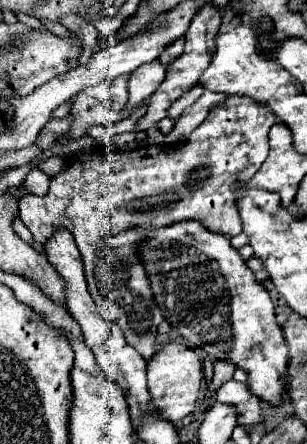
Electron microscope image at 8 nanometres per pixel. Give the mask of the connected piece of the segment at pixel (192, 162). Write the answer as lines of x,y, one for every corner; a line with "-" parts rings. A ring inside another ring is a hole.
226,98
222,104
214,106
208,118
196,130
192,130
186,142
178,146
154,144
154,146
140,146
136,150
104,150
104,152
80,154
74,158
74,162
66,166
66,170
62,170
52,178
46,196
28,194
20,198
18,202
20,220
32,232
34,240
40,244
44,244
44,238
52,234
52,226
62,224
66,230
72,232
78,250
82,254
88,290
98,306
98,312
106,320
116,322
126,342
134,346
148,362
154,348
154,336
148,336
144,332
158,328
158,324
164,318
152,298
152,290
148,290
148,282
132,282
130,278
126,280
126,274
120,274
124,266
118,264
122,264
124,260
136,262
132,244
144,238
144,230
168,226
180,220
198,220
208,230
224,232
230,236
240,234
242,226
240,226
240,216
236,214
236,206
232,202
232,186
238,180
250,180
260,170
262,162
268,156
268,130
274,122
276,116
268,108
268,104
260,104
252,98
-
130,226
136,226
138,234
130,234
130,240
120,240
120,232
128,230

